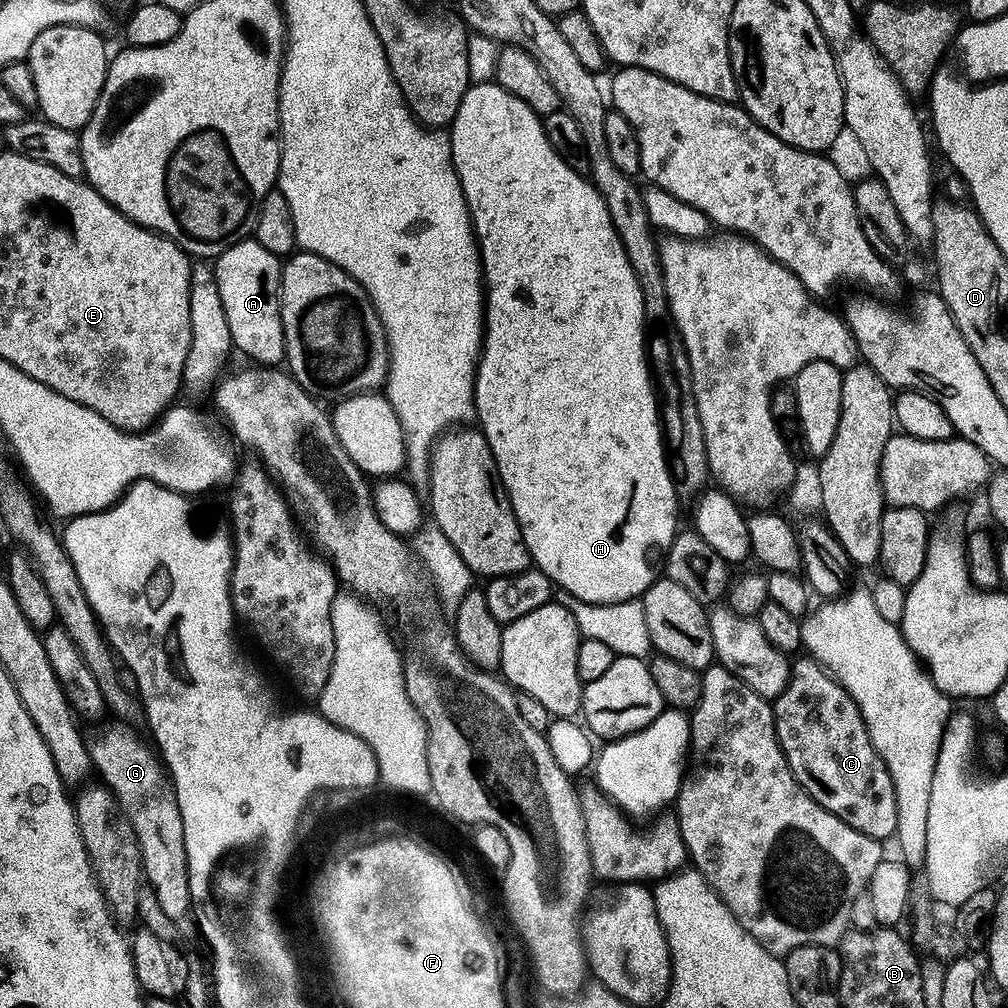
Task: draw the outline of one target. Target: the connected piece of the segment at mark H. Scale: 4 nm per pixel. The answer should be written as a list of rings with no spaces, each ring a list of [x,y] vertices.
[[[473,83],[466,90],[458,106],[458,114],[450,125],[450,139],[452,165],[472,216],[472,231],[476,234],[484,274],[484,347],[480,349],[480,358],[476,362],[475,419],[486,442],[490,442],[502,486],[514,506],[532,564],[542,569],[552,579],[553,585],[574,594],[574,598],[582,598],[582,602],[613,604],[643,597],[644,591],[658,578],[661,561],[677,536],[678,497],[672,481],[670,460],[666,455],[666,436],[664,440],[660,433],[660,416],[656,413],[657,393],[646,355],[642,290],[614,230],[610,210],[606,210],[591,179],[583,171],[572,168],[556,152],[547,138],[541,116],[530,110],[522,98],[510,94],[510,90],[498,83]]]

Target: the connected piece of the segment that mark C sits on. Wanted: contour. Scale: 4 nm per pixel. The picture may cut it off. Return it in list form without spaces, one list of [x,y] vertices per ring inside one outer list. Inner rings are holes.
[[[804,654],[796,659],[790,664],[788,685],[780,696],[771,701],[778,742],[794,778],[808,791],[810,798],[814,798],[814,802],[830,810],[830,814],[842,818],[842,822],[854,830],[881,842],[887,841],[887,836],[895,837],[898,806],[895,804],[894,782],[885,762],[871,744],[866,722],[854,698],[850,698],[847,690],[811,656]]]

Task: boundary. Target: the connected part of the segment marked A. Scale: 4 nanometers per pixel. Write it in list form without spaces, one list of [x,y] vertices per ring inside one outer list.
[[[254,238],[239,240],[214,260],[216,285],[222,294],[226,322],[230,322],[232,347],[260,366],[276,366],[285,359],[284,327],[280,317],[281,267],[281,257],[270,254],[270,250]]]

